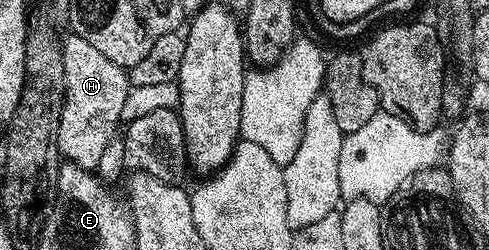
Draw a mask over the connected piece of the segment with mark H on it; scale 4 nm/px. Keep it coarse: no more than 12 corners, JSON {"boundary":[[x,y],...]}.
{"boundary":[[71,32],[58,149],[94,171],[121,120],[127,70]]}

